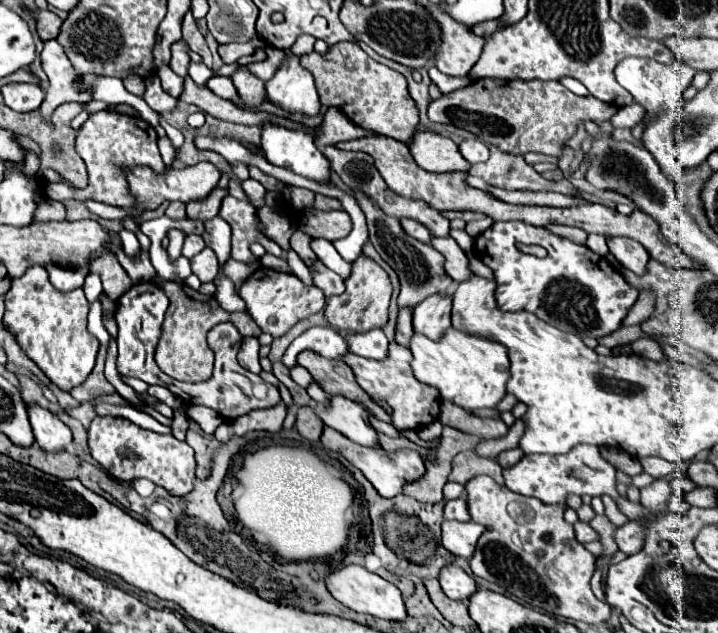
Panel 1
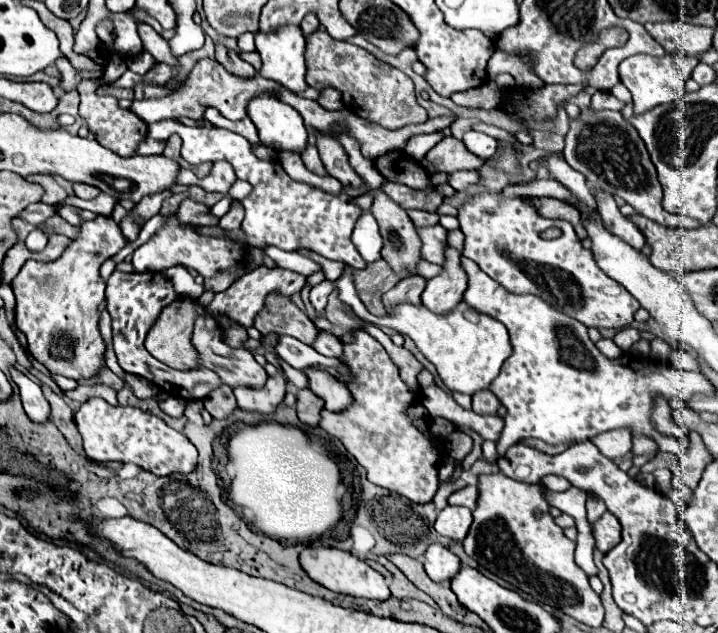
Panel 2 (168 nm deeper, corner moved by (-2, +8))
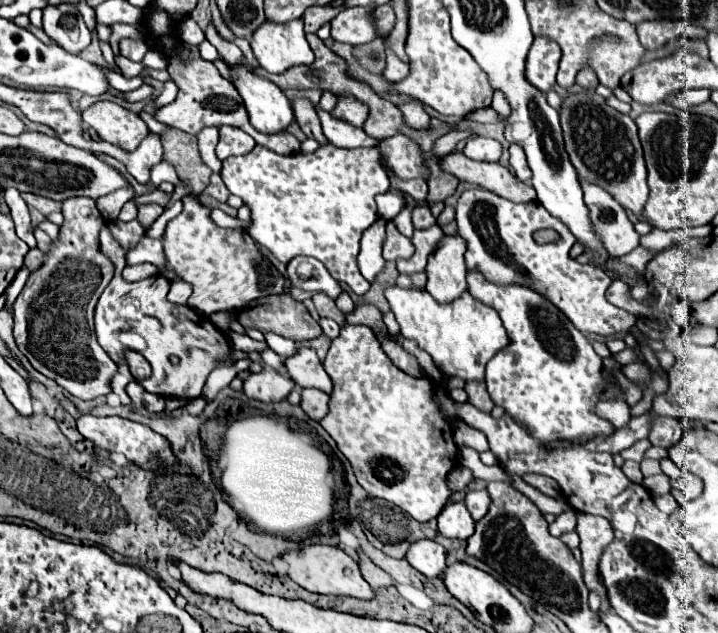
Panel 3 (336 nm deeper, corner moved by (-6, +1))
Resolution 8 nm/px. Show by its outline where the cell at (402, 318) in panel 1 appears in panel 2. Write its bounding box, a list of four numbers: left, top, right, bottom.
[384,275,426,307]

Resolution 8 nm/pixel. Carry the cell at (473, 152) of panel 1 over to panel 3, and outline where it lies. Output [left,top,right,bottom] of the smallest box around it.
[464,136,502,162]

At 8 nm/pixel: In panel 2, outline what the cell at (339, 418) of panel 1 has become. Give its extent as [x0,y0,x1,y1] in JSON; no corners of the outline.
[304,367,352,411]

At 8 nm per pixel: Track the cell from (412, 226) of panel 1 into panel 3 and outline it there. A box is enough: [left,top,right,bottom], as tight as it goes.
[412,204,436,228]

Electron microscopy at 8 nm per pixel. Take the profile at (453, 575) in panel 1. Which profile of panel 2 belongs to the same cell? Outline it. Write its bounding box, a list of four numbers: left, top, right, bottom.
[422,543,460,581]

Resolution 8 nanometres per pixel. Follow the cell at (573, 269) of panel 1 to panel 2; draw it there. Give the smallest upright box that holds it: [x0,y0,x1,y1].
[458,193,640,329]

